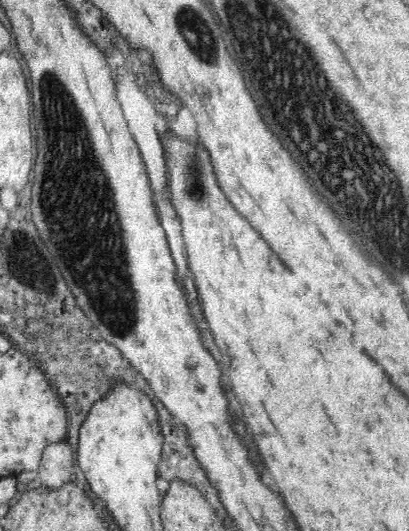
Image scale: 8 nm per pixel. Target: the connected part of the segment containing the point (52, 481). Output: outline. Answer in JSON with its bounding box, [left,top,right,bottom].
[37,441,75,489]

